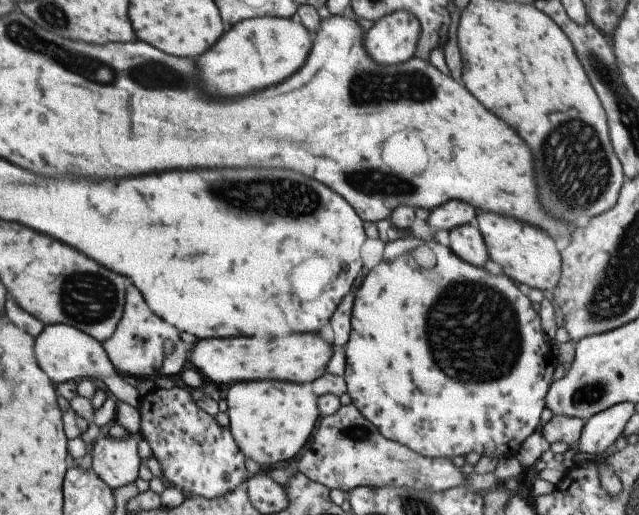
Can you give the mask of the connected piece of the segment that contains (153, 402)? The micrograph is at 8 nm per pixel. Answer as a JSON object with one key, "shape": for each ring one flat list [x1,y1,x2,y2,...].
{"shape":[[186,386,153,388,138,399,138,431,149,443,152,456,161,464,161,479,180,488,185,497,202,496,204,499,215,499,235,487,243,486,249,474,243,466,245,456,237,448,229,429,220,428,212,416,191,400]]}

